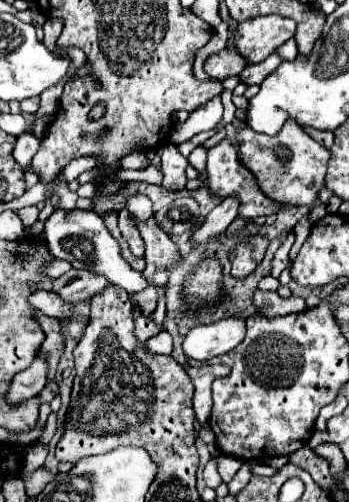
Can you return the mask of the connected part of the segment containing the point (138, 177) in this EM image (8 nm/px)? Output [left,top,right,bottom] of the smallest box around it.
[117,165,163,186]

